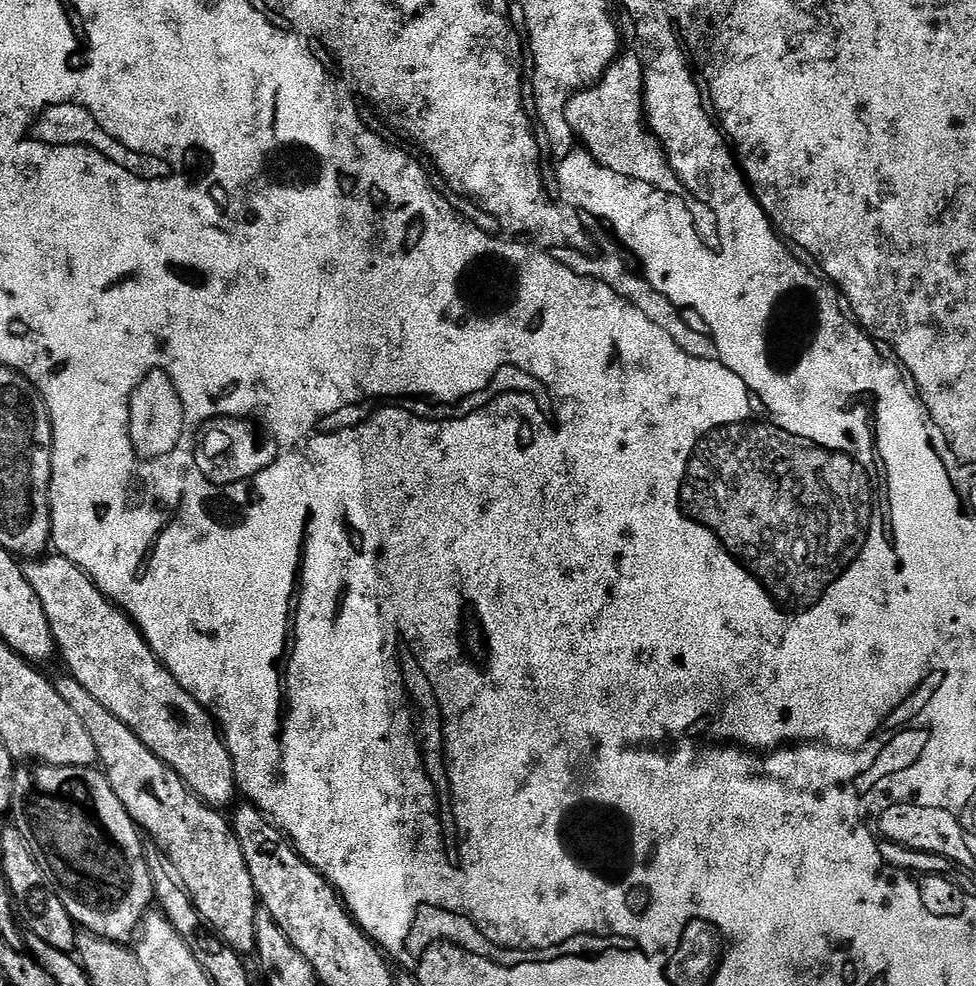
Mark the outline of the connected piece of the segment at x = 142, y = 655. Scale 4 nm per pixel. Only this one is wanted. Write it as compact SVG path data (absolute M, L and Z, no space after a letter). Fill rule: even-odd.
M48 554L43 558L32 558L23 565L26 578L30 582L30 586L34 586L34 594L38 594L38 598L42 598L42 610L46 610L46 618L50 622L50 630L56 639L59 659L64 659L64 664L67 671L78 682L82 682L82 686L86 686L86 690L90 690L90 694L94 694L94 698L98 698L98 702L102 702L102 706L106 706L106 710L110 710L110 714L114 714L114 718L122 718L122 722L126 722L126 726L130 726L130 730L134 730L134 734L138 734L138 738L142 738L142 742L147 748L156 755L164 764L168 764L171 768L180 775L184 785L199 800L217 810L228 810L233 807L232 799L238 796L236 786L236 775L234 774L234 766L232 765L232 755L228 752L228 745L224 743L221 733L218 731L218 725L213 720L212 715L203 708L190 694L186 694L186 690L182 690L182 686L172 675L164 669L164 663L156 657L150 650L150 646L144 640L144 635L136 629L135 624L125 613L120 611L107 596L101 594L98 586L88 577L82 569L74 566L74 562L70 562L67 558L59 554Z

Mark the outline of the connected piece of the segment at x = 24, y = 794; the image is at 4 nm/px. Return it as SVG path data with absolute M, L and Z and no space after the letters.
M39 762L33 763L31 766L17 767L14 774L14 798L12 799L10 809L11 816L11 823L22 834L22 838L26 838L26 842L30 842L36 859L43 864L44 871L48 873L56 891L60 893L62 906L66 906L66 910L70 910L72 921L83 931L105 936L116 944L128 944L139 933L144 917L149 915L151 908L148 907L153 907L154 893L152 891L152 879L150 878L150 870L148 869L148 858L146 847L144 848L145 841L142 839L142 833L130 818L126 806L122 806L122 802L118 802L118 794L114 794L114 790L110 786L108 779L104 777L103 771L96 766L91 768L75 768L74 766L56 766L54 764L42 764Z

